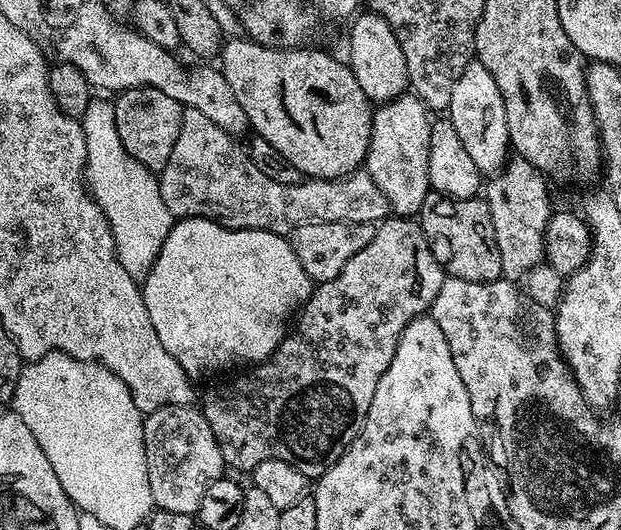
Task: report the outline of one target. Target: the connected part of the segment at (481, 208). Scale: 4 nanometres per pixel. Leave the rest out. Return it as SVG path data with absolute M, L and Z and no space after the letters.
M432 190L428 192L417 219L427 235L433 258L437 258L447 276L456 276L465 282L489 282L503 276L501 254L497 250L493 218L486 199L454 200L452 196L441 196Z

